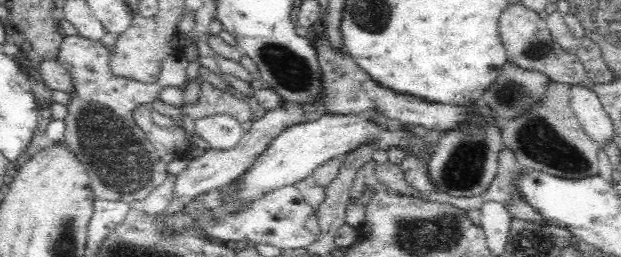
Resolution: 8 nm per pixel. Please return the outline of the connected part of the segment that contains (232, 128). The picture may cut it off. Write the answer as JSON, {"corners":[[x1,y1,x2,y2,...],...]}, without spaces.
{"corners":[[228,115,195,120,195,132,213,151,233,149,244,134,241,124]]}

